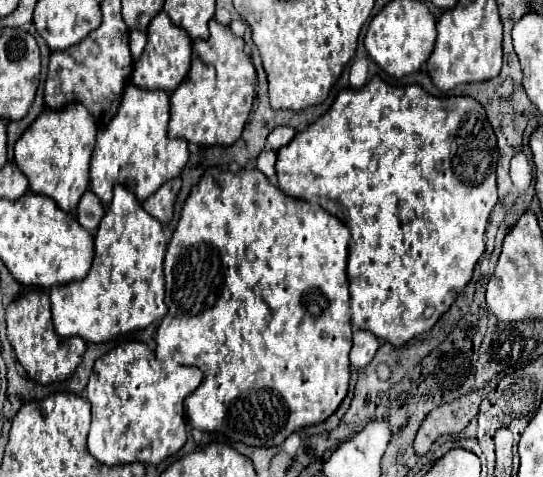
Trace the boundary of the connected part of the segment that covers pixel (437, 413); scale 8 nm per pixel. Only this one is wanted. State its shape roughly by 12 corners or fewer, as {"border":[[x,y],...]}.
{"border":[[488,389],[432,409],[416,433],[416,455],[440,435],[460,433]]}

